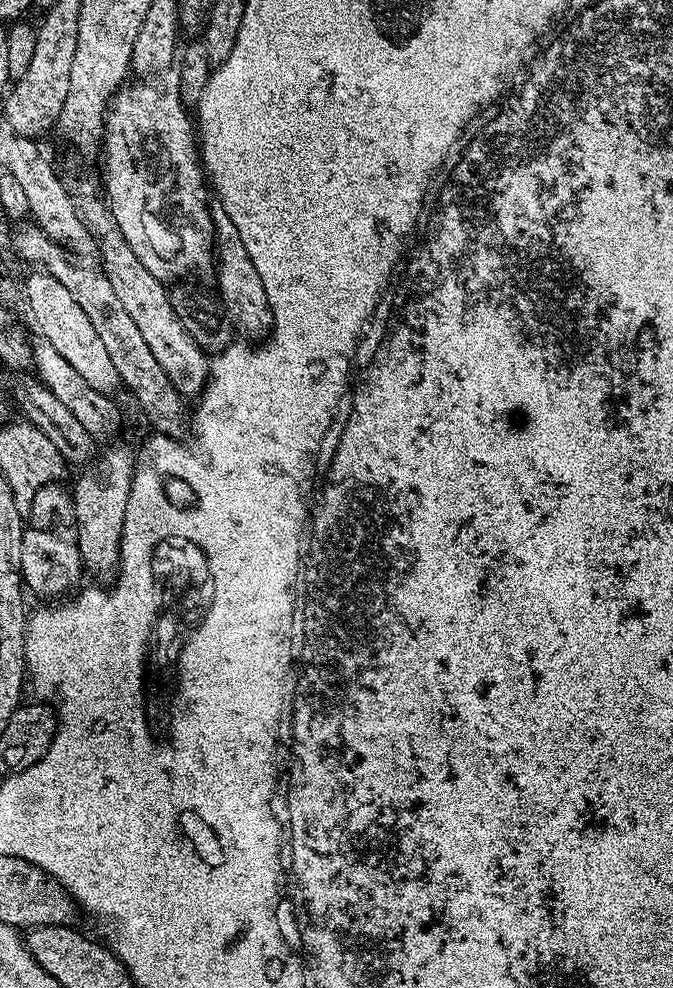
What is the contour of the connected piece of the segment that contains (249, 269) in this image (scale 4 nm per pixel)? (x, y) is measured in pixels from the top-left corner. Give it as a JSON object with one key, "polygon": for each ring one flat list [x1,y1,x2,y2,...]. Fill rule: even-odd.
{"polygon":[[219,206,213,207,211,214,215,236,214,277,220,286,218,299,224,305,224,313,232,320,237,333,267,337,272,330,272,311,266,298,266,286,262,286,262,278,258,278,254,262,250,262,250,254,246,254,246,246,242,246,238,226,230,222,230,214]]}

